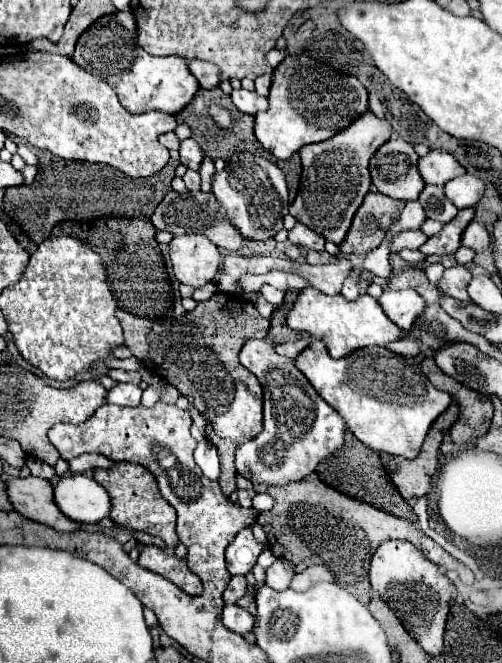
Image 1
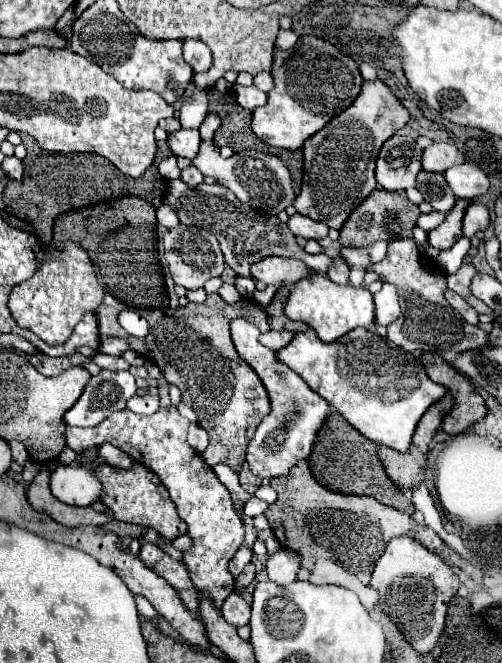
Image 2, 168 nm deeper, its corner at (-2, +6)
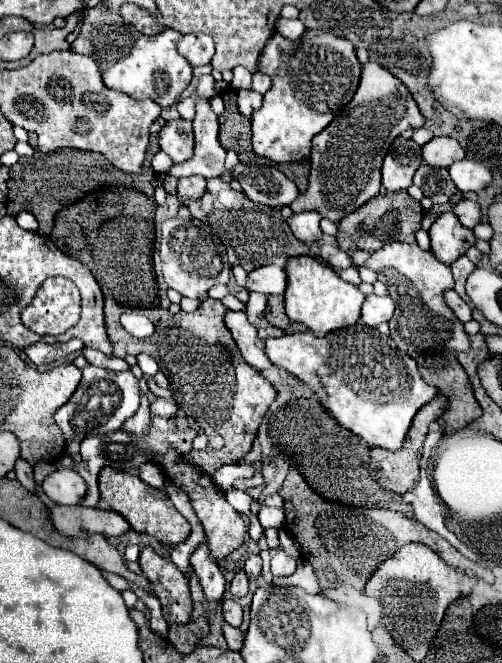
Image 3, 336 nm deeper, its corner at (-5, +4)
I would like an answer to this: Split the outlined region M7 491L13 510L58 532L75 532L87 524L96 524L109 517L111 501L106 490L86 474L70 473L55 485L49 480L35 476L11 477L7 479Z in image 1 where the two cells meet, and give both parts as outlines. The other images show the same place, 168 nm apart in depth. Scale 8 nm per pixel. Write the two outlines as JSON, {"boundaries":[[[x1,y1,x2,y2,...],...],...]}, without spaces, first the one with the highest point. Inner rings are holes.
{"boundaries":[[[70,473,53,485,56,506,68,518,81,523,96,524,109,517,111,501,106,490,86,474]],[[35,476,7,479,7,491,13,510,58,532,75,532,84,526,65,516,53,498,53,484]]]}

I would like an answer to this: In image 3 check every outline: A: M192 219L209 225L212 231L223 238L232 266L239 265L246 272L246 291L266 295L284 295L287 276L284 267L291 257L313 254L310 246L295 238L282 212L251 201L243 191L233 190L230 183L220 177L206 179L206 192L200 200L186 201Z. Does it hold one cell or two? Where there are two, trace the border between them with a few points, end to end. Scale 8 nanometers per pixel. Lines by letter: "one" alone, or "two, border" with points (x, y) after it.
A: two, border (283, 267), (270, 263), (263, 264), (254, 267), (248, 273)

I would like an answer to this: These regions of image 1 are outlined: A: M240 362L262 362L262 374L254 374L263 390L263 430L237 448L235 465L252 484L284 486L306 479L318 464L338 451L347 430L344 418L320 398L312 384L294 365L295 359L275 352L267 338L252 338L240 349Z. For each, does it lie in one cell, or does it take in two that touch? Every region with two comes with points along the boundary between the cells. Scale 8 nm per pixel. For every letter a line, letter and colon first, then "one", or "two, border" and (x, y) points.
A: one

